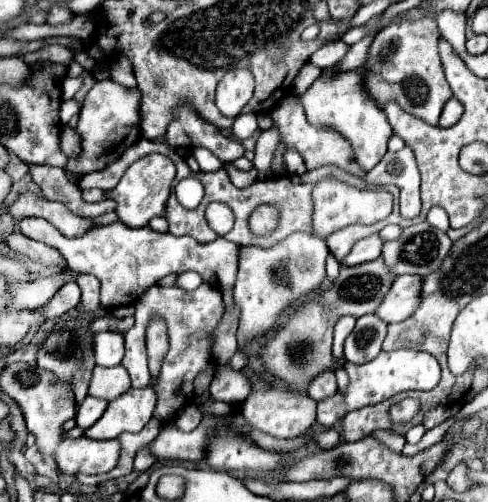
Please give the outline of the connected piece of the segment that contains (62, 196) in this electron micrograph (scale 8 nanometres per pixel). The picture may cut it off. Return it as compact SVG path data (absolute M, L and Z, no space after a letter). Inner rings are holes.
M30 167L30 175L34 183L42 189L42 195L50 201L64 203L72 213L82 217L98 217L106 211L114 211L116 203L110 199L98 201L98 203L84 203L82 193L76 183L70 183L66 179L64 169L58 167Z

